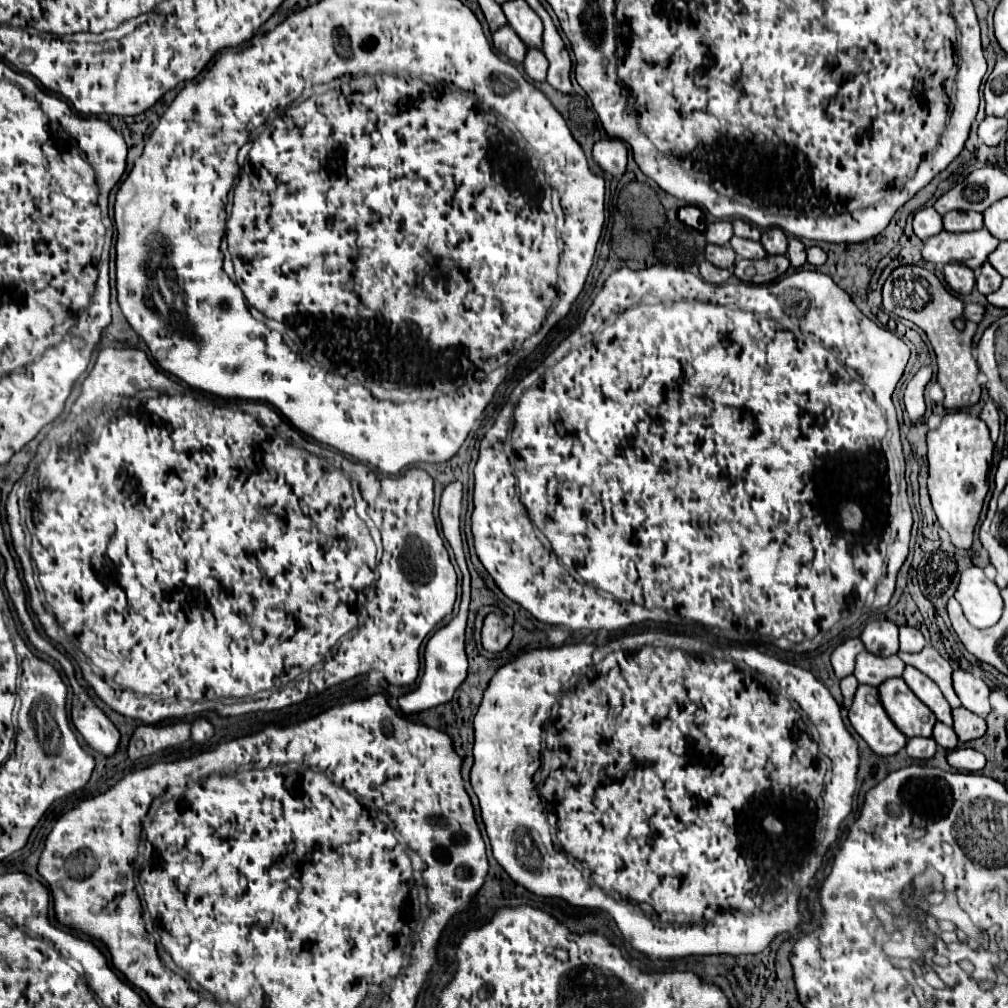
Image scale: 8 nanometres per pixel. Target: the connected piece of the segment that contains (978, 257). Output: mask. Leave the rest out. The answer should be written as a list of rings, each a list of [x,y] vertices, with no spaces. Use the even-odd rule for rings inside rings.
[[[986,228],[964,232],[964,234],[942,230],[940,234],[926,240],[922,248],[922,256],[926,262],[932,264],[958,262],[976,270],[986,262],[988,254],[996,250],[996,246],[998,240]]]

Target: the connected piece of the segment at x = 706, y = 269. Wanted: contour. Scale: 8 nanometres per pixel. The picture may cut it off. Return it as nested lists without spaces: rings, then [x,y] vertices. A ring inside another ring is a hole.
[[[702,262],[700,264],[700,276],[710,282],[710,284],[724,284],[728,278],[730,278],[730,270],[722,270],[722,268],[716,268],[714,264],[710,262]]]

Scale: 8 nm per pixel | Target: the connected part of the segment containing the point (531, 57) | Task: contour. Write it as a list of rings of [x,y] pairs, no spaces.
[[[528,48],[526,58],[524,58],[524,70],[532,80],[544,82],[546,70],[548,70],[548,60],[546,60],[544,52],[538,50],[538,48]]]

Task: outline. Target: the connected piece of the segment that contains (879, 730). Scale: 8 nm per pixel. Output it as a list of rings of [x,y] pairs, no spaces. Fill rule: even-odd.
[[[858,686],[848,712],[848,720],[878,756],[892,756],[900,752],[906,744],[906,736],[888,718],[880,702],[878,688],[874,686]]]

